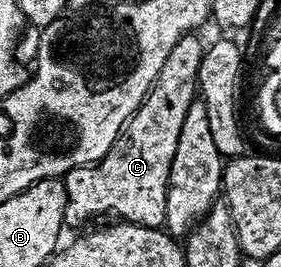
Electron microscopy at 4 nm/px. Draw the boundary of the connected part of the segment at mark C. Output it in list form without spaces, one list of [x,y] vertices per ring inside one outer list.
[[[192,32],[181,36],[181,40],[177,40],[177,44],[173,44],[173,50],[169,52],[169,58],[165,60],[165,68],[161,68],[161,72],[157,76],[157,80],[151,83],[151,91],[145,96],[145,100],[131,115],[127,121],[122,132],[117,136],[117,140],[109,148],[109,152],[101,161],[96,162],[90,166],[75,166],[62,179],[63,187],[67,190],[67,207],[63,213],[64,227],[71,228],[71,226],[79,226],[82,222],[87,222],[90,218],[95,218],[98,214],[115,213],[116,219],[125,222],[134,222],[139,226],[162,227],[167,221],[167,184],[169,182],[169,172],[173,164],[173,152],[177,152],[177,136],[181,136],[181,123],[185,121],[185,112],[189,112],[189,104],[196,101],[197,87],[199,84],[199,69],[201,68],[201,60],[203,59],[203,52],[205,49],[205,42],[199,39],[198,33]]]

